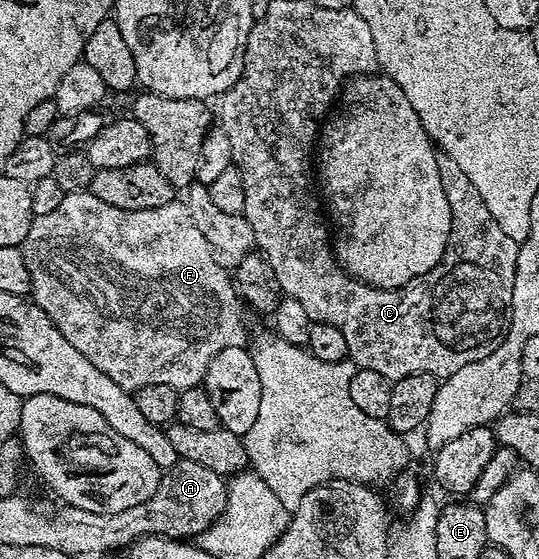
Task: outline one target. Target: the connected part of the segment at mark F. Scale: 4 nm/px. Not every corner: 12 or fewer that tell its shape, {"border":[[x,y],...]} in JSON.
{"border":[[65,192],[20,245],[127,392],[199,388],[242,301],[187,203]]}

